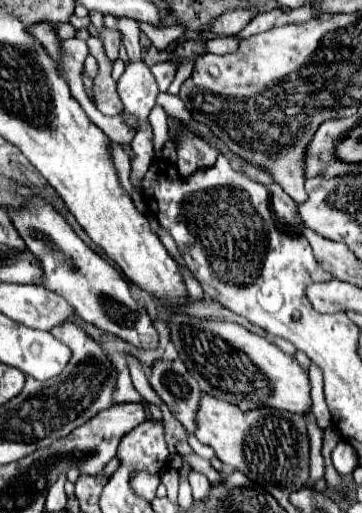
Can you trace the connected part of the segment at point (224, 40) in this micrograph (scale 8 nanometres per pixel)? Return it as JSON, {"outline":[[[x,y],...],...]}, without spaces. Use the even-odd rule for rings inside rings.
{"outline":[[[214,37],[204,45],[206,53],[216,53],[216,55],[224,55],[224,53],[232,53],[238,49],[238,39],[234,37]]]}

